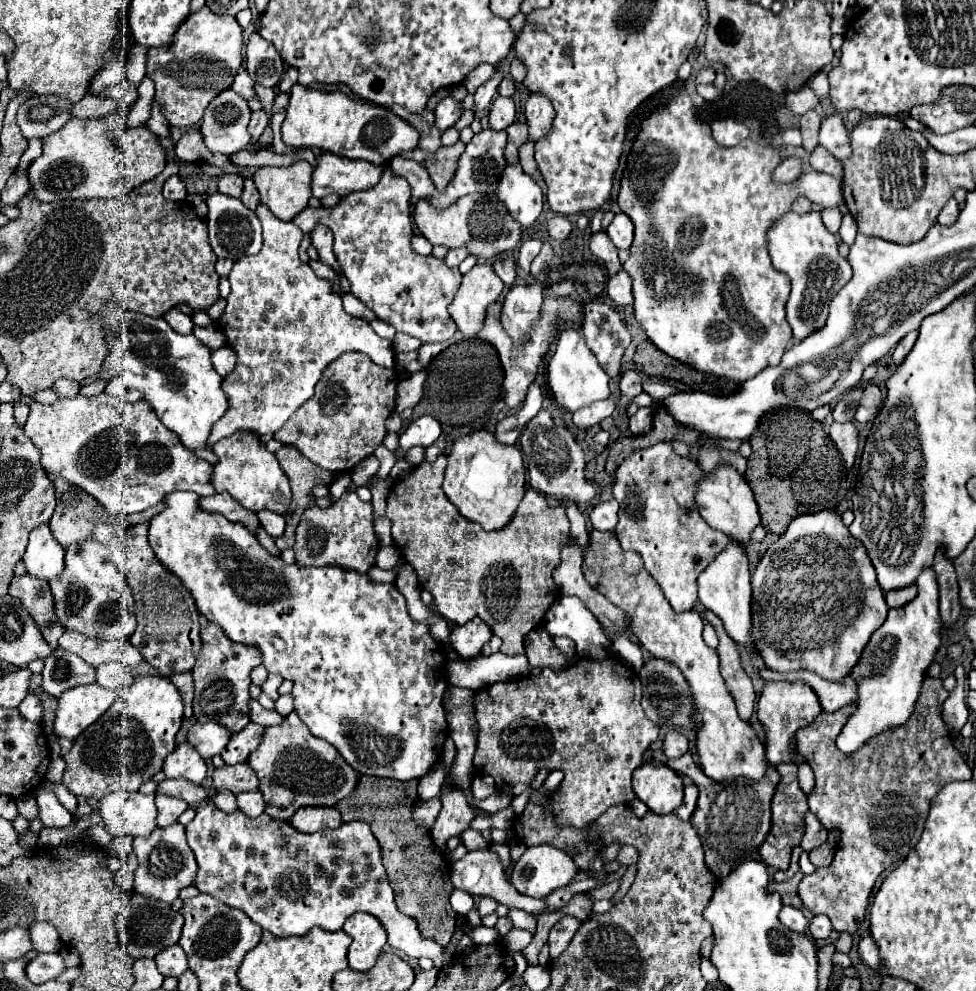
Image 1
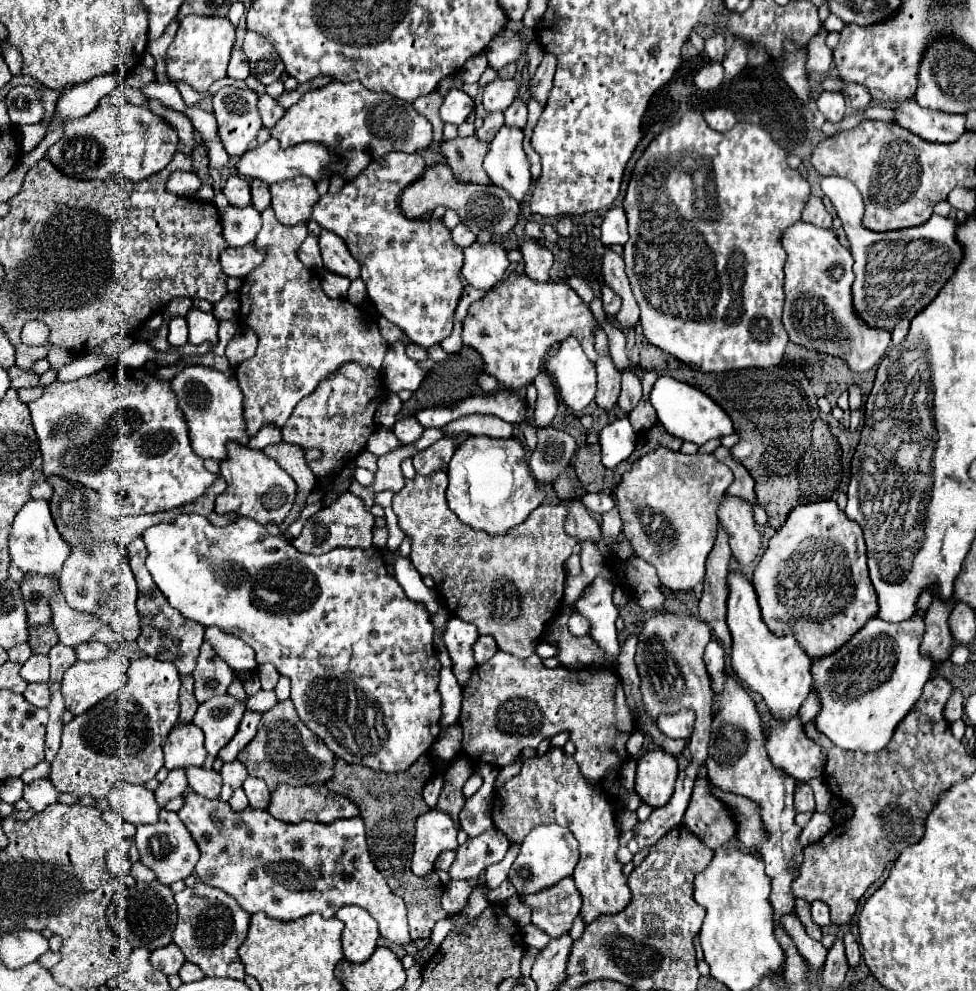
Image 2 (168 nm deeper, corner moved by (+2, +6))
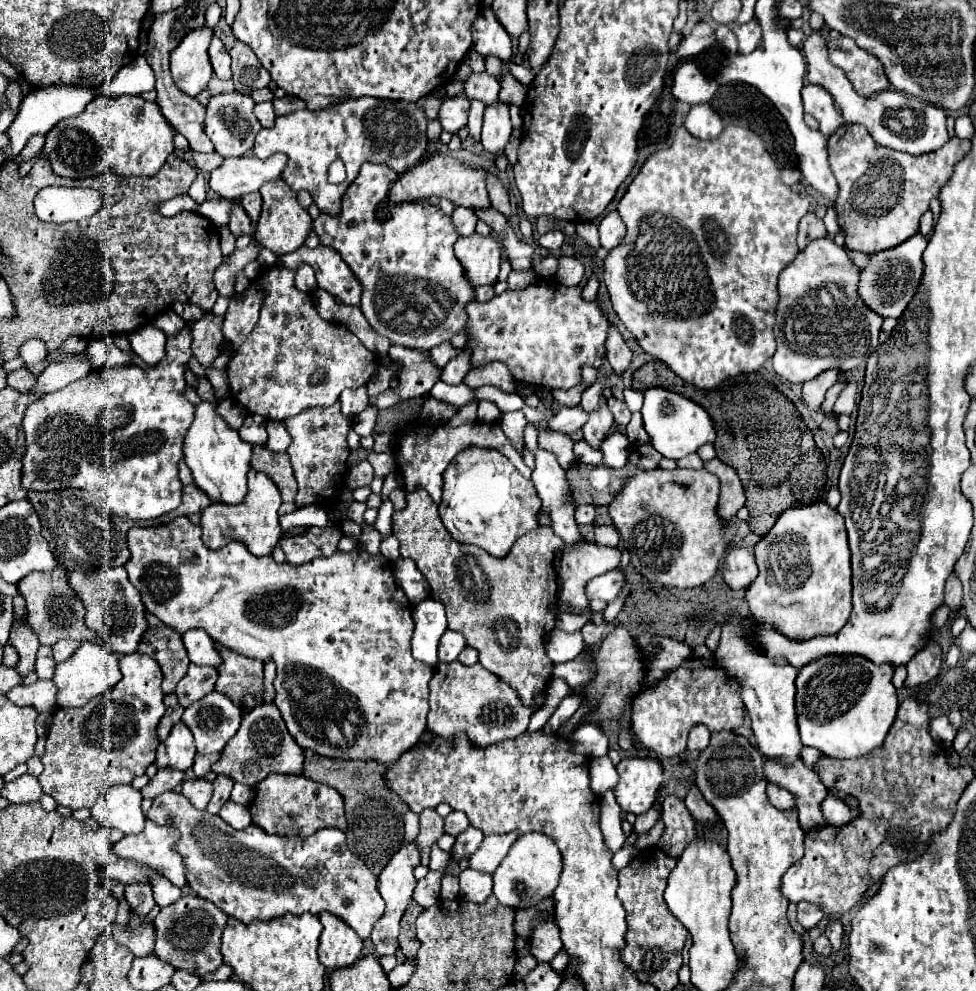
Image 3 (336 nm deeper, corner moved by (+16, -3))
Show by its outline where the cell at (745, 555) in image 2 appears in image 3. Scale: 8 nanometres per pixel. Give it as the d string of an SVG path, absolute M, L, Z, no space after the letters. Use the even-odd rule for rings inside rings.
M730 548L722 564L722 578L732 590L746 590L758 576L754 554L746 548Z

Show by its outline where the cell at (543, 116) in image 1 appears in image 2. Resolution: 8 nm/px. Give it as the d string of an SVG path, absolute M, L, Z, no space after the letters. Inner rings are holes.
M546 53L538 71L536 71L536 75L534 75L534 79L530 81L530 89L528 89L528 93L532 97L536 97L542 105L546 105L546 99L550 95L554 71L556 71L556 57L552 53Z

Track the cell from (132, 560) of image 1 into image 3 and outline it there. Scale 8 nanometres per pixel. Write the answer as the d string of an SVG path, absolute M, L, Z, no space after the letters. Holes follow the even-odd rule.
M146 612L146 622L148 622L148 628L142 634L142 640L136 652L142 656L150 656L158 662L164 674L162 690L164 694L172 694L176 684L184 678L190 664L182 644L182 634L164 626L164 622L160 622L160 618L156 618L150 612Z

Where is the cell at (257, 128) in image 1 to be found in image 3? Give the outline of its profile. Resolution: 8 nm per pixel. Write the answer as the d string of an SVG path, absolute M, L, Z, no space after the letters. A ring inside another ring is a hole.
M262 102L262 104L256 104L254 106L254 114L258 118L258 122L262 124L262 128L270 128L274 124L274 108L272 108L272 102Z

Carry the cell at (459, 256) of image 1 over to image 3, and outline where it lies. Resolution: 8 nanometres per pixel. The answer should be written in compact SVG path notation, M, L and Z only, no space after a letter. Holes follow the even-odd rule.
M456 208L452 212L452 224L458 232L460 238L468 238L470 234L474 234L474 226L476 226L478 218L476 214L472 214L470 210L464 210L464 208Z

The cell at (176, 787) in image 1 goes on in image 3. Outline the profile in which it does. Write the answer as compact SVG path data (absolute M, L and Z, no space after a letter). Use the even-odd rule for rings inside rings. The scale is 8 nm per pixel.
M188 778L182 782L182 794L192 802L194 808L206 810L212 796L212 784L202 778Z

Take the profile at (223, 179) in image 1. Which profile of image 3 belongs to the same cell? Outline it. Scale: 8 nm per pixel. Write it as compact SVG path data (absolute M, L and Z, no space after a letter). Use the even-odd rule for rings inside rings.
M232 202L228 228L230 228L230 232L232 232L234 236L236 236L236 234L254 234L252 222L250 222L248 214L244 214L244 208L242 208L238 202Z

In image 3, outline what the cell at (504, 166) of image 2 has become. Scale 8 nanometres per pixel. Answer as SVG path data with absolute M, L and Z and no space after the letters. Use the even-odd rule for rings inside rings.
M496 102L492 106L486 106L484 112L484 126L482 126L482 146L490 154L498 154L506 148L512 134L510 114L508 106L502 102Z

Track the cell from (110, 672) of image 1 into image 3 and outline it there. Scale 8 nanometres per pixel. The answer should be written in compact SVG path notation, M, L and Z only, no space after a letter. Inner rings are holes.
M60 640L60 642L56 642L56 646L52 646L54 660L56 662L68 660L78 650L78 646L80 646L80 642L76 642L76 640Z

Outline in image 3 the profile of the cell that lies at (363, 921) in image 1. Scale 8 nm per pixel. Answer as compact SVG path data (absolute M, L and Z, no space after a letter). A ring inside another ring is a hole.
M320 912L318 918L324 926L318 946L320 962L328 970L352 966L362 956L362 938L346 922L342 922L342 918L330 912Z

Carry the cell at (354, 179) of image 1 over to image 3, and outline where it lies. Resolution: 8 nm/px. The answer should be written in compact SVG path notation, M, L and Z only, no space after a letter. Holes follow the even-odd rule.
M272 154L266 160L256 156L240 156L228 158L210 174L210 188L218 192L222 198L238 200L244 194L258 192L264 182L280 180L282 170L286 168L288 156Z

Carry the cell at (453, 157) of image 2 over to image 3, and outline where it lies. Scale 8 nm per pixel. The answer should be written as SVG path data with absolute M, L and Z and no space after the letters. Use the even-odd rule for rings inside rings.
M486 174L486 188L488 188L488 194L490 194L492 206L496 210L500 210L504 216L510 216L512 214L512 208L510 208L510 202L508 202L508 192L502 186L502 182L496 176Z

